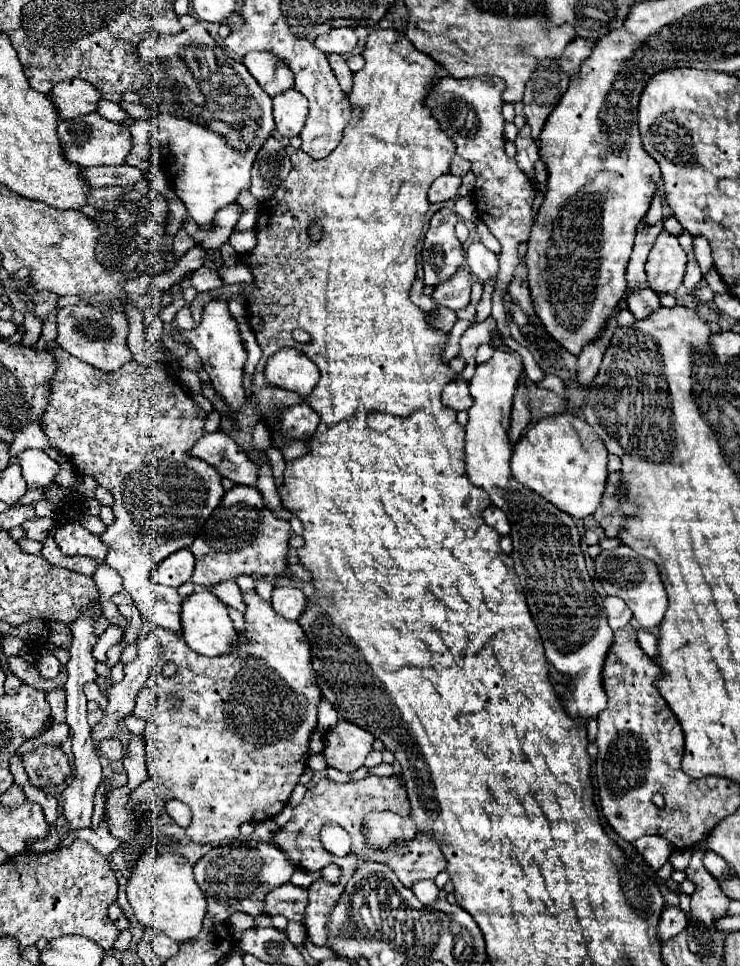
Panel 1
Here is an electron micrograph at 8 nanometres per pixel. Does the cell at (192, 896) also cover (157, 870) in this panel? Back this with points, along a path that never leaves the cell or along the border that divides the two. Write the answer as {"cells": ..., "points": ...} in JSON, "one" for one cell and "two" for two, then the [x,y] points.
{"cells":"one","points":[[179,877]]}

